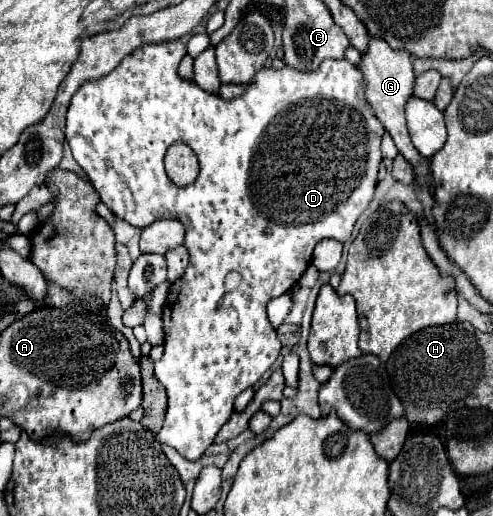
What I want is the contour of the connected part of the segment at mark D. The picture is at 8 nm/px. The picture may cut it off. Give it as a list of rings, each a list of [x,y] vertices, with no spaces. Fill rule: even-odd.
[[[181,40],[139,46],[137,50],[133,50],[133,54],[129,54],[129,58],[121,60],[117,70],[113,70],[111,74],[107,74],[99,80],[83,84],[75,92],[69,112],[67,112],[65,134],[67,134],[67,144],[71,146],[73,158],[77,160],[77,164],[85,172],[85,176],[89,176],[101,202],[107,204],[107,208],[117,218],[133,224],[135,228],[145,228],[153,220],[175,218],[175,220],[183,222],[183,226],[187,230],[185,248],[189,252],[189,266],[187,266],[185,274],[175,284],[171,284],[169,298],[167,298],[167,304],[163,310],[165,352],[163,352],[163,358],[159,362],[155,362],[155,376],[165,386],[167,396],[169,396],[165,424],[163,424],[161,432],[157,434],[157,440],[161,444],[175,448],[181,456],[185,456],[189,460],[197,460],[213,444],[217,432],[233,414],[233,400],[237,398],[237,394],[243,392],[245,388],[255,386],[259,382],[259,378],[273,366],[273,362],[279,356],[281,342],[277,338],[275,328],[267,320],[267,312],[265,312],[267,302],[275,296],[289,292],[299,282],[301,274],[307,270],[307,266],[311,262],[311,254],[313,254],[313,248],[317,246],[317,242],[321,242],[325,238],[333,238],[337,242],[347,242],[351,238],[353,226],[355,226],[357,218],[361,216],[361,212],[369,206],[375,186],[377,186],[377,172],[379,172],[379,164],[383,160],[381,138],[385,134],[385,128],[377,120],[369,102],[365,100],[365,78],[363,78],[361,70],[347,60],[341,60],[341,62],[325,60],[317,70],[313,70],[313,74],[301,74],[299,70],[293,70],[289,66],[283,66],[279,70],[263,68],[253,76],[249,88],[241,96],[237,96],[233,100],[223,100],[219,94],[205,94],[205,90],[201,90],[195,82],[183,80],[177,74],[177,66],[185,54],[187,54],[187,46]],[[175,142],[185,142],[187,146],[191,146],[201,164],[199,178],[189,186],[175,186],[163,168],[165,152]]]

